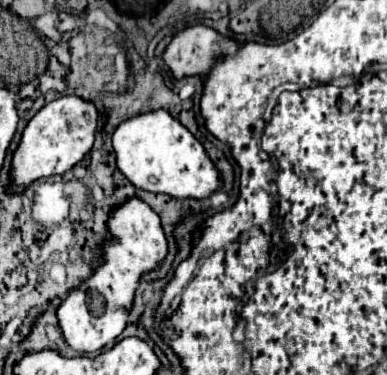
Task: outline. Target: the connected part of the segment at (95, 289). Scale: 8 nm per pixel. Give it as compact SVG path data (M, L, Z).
M137 196L129 198L123 206L113 208L107 226L113 238L103 242L103 264L91 278L75 288L57 310L65 340L79 354L97 352L117 340L127 326L127 314L133 308L139 278L159 268L169 254L169 242L161 218Z

